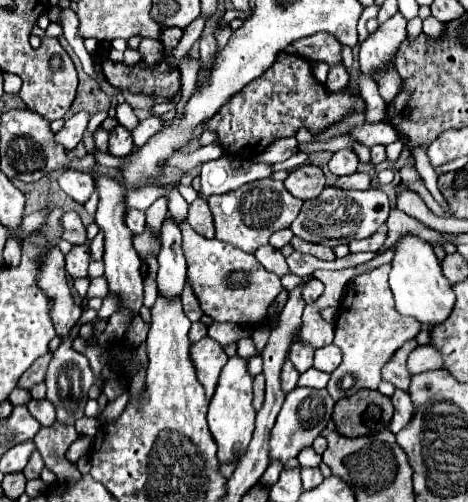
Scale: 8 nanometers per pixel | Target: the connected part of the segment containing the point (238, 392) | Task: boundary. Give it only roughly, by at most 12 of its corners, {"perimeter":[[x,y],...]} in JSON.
{"perimeter":[[222,368],[208,408],[220,464],[238,464],[254,432],[252,376]]}

